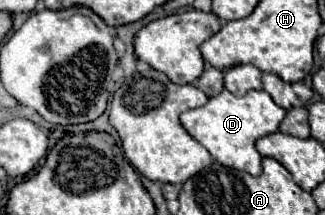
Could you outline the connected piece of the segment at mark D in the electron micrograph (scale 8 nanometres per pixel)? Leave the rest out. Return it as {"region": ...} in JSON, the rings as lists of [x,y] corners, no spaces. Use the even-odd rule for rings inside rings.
{"region":[[[223,89],[217,97],[209,99],[207,105],[185,111],[181,115],[183,127],[189,131],[191,137],[195,137],[215,161],[219,161],[225,167],[237,169],[237,171],[247,171],[251,175],[259,175],[261,169],[261,155],[255,149],[255,141],[271,135],[279,129],[281,121],[285,119],[287,109],[279,107],[271,95],[263,89],[253,89],[245,97],[237,97]]]}

